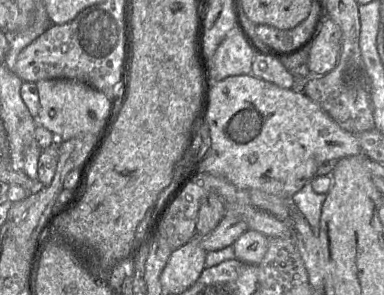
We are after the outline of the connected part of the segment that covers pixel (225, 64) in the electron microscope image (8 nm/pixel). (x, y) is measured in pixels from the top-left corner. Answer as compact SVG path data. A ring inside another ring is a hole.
M237 22L215 52L212 78L218 82L229 76L250 74L255 55L253 43Z

